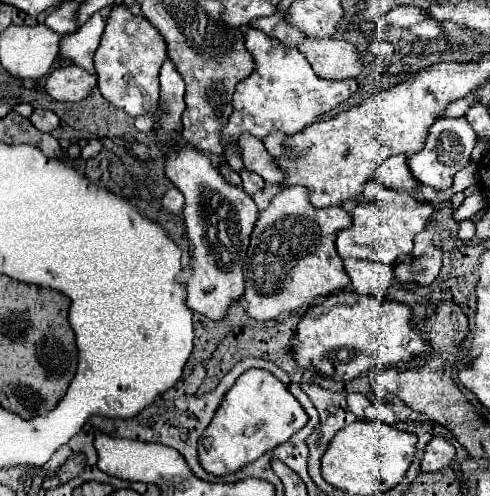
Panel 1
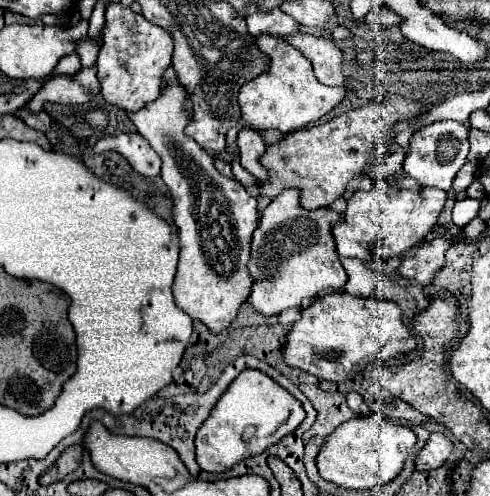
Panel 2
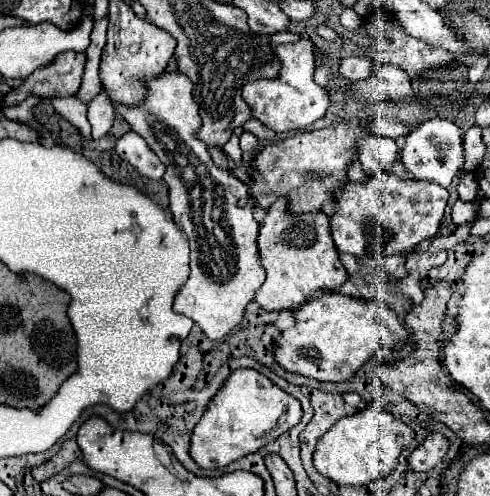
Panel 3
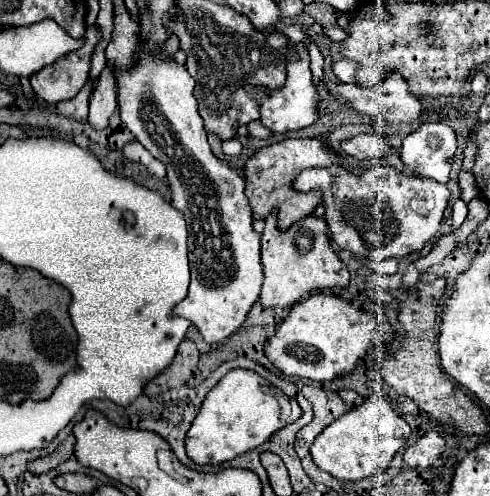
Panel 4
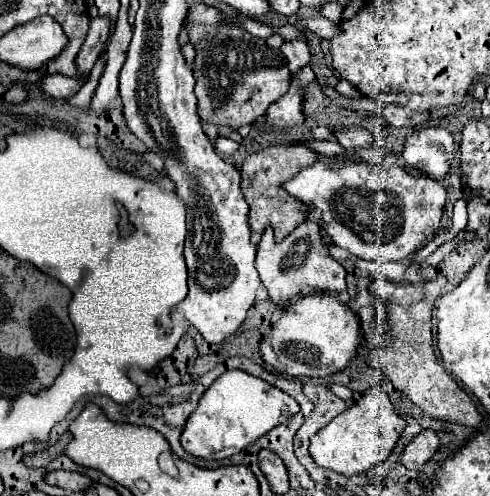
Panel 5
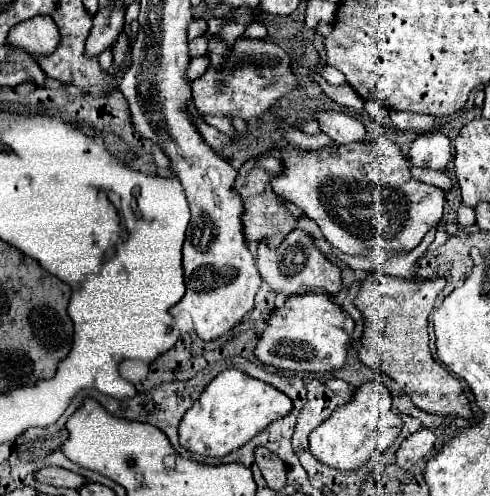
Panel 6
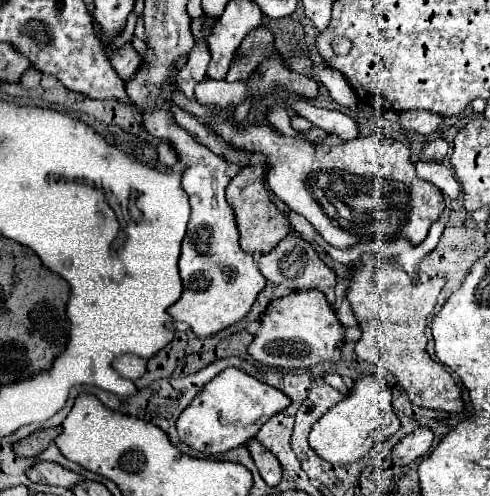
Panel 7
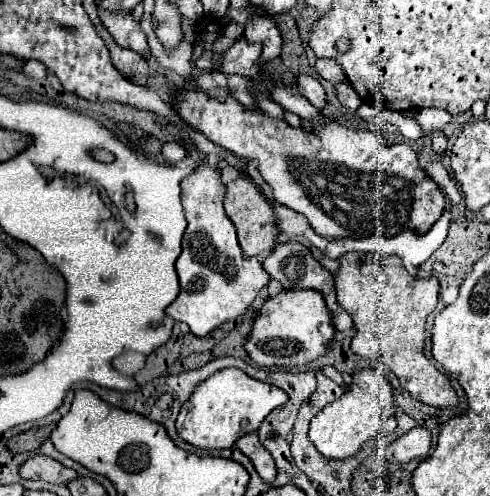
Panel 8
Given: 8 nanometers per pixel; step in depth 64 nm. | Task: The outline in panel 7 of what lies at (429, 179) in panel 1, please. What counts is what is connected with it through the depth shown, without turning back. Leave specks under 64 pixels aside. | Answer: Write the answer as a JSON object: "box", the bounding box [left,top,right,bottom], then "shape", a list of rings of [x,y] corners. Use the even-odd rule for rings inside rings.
{"box":[422,137,448,162],"shape":[[[438,137],[424,146],[424,156],[422,156],[422,158],[424,158],[424,160],[436,160],[436,162],[442,162],[444,156],[447,155],[447,152],[448,143],[445,139]]]}

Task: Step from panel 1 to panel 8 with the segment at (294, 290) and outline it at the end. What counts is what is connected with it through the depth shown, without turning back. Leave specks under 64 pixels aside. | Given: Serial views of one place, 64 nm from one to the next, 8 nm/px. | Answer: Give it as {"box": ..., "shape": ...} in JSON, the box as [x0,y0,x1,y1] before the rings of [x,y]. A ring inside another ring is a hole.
{"box":[264,242,338,314],"shape":[[[300,242],[278,244],[272,256],[264,260],[264,270],[274,280],[282,282],[286,290],[292,290],[292,288],[318,290],[324,296],[328,310],[332,314],[338,310],[332,274],[326,268],[322,268],[320,262],[312,258],[310,250]]]}

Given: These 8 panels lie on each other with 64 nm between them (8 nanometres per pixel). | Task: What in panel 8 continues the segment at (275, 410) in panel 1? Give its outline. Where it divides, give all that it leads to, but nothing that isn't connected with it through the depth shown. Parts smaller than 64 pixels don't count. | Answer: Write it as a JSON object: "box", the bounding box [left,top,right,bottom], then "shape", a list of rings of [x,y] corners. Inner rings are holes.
{"box":[176,368,288,448],"shape":[[[224,368],[194,388],[192,396],[182,404],[176,430],[182,440],[196,448],[230,448],[242,434],[258,430],[262,420],[284,402],[288,402],[284,390],[268,382],[254,380],[238,368]]]}

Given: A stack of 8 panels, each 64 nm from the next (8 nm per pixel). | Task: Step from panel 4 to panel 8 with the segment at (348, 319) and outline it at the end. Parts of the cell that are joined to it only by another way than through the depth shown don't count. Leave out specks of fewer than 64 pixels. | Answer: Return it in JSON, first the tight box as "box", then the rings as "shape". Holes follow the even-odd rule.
{"box":[244,290,336,366],"shape":[[[284,290],[272,298],[268,298],[262,308],[258,310],[252,332],[248,336],[248,342],[244,344],[244,350],[258,366],[304,366],[318,356],[322,356],[328,350],[328,342],[336,334],[332,326],[332,316],[324,304],[324,298],[316,290]]]}

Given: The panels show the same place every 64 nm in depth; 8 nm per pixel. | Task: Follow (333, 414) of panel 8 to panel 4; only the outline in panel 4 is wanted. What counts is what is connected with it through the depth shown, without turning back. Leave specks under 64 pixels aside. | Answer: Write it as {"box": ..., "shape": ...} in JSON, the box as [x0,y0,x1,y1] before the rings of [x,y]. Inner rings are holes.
{"box":[310,392,410,480],"shape":[[[376,392],[324,428],[324,432],[320,432],[312,442],[310,454],[318,468],[336,478],[362,480],[388,468],[394,454],[404,446],[408,434],[410,426],[406,420],[390,408],[384,392]]]}

